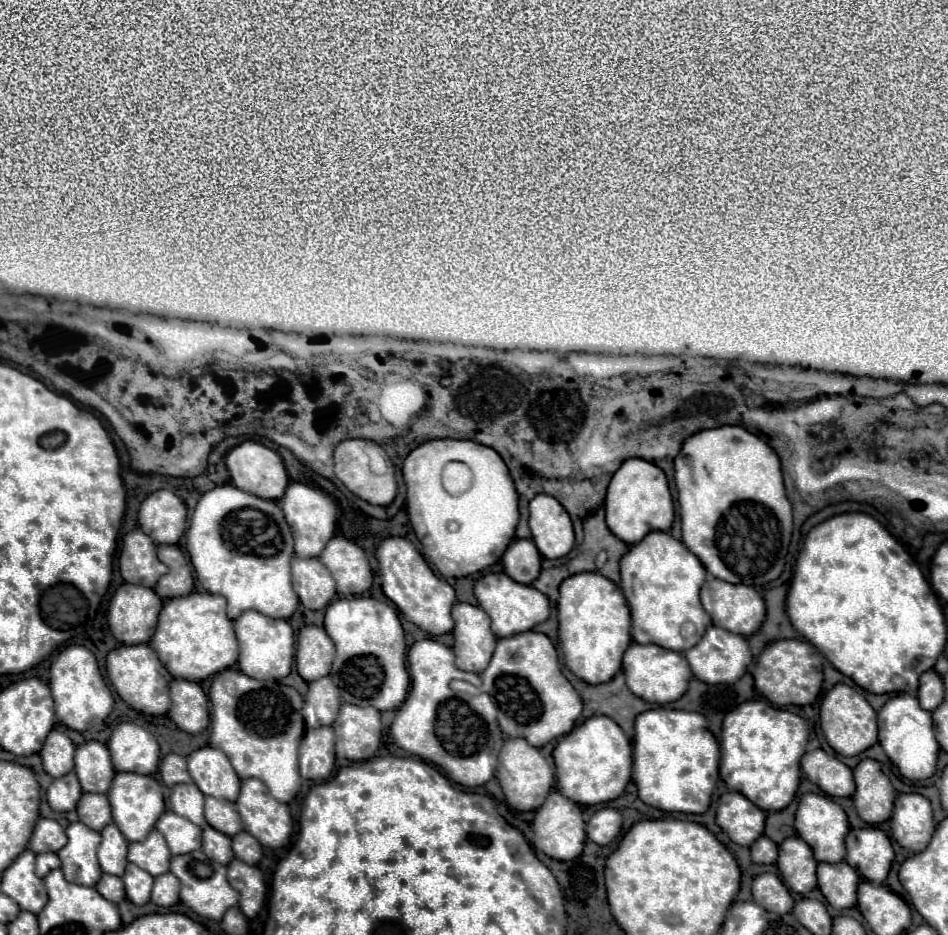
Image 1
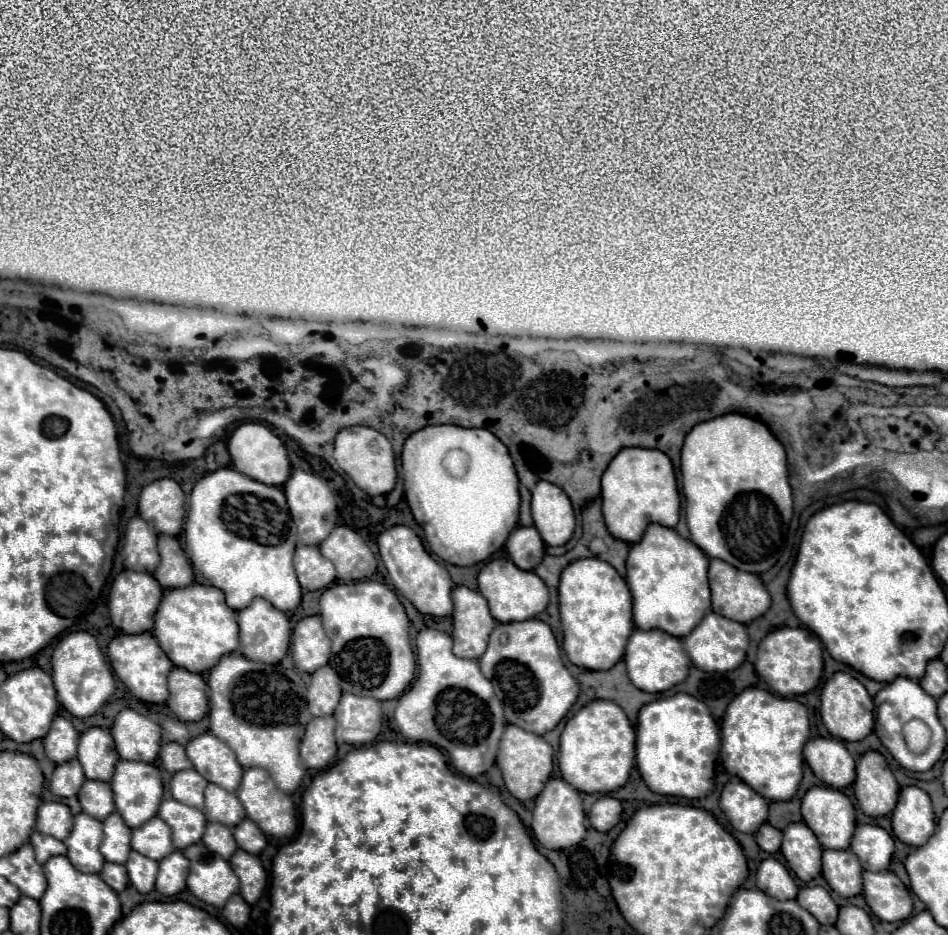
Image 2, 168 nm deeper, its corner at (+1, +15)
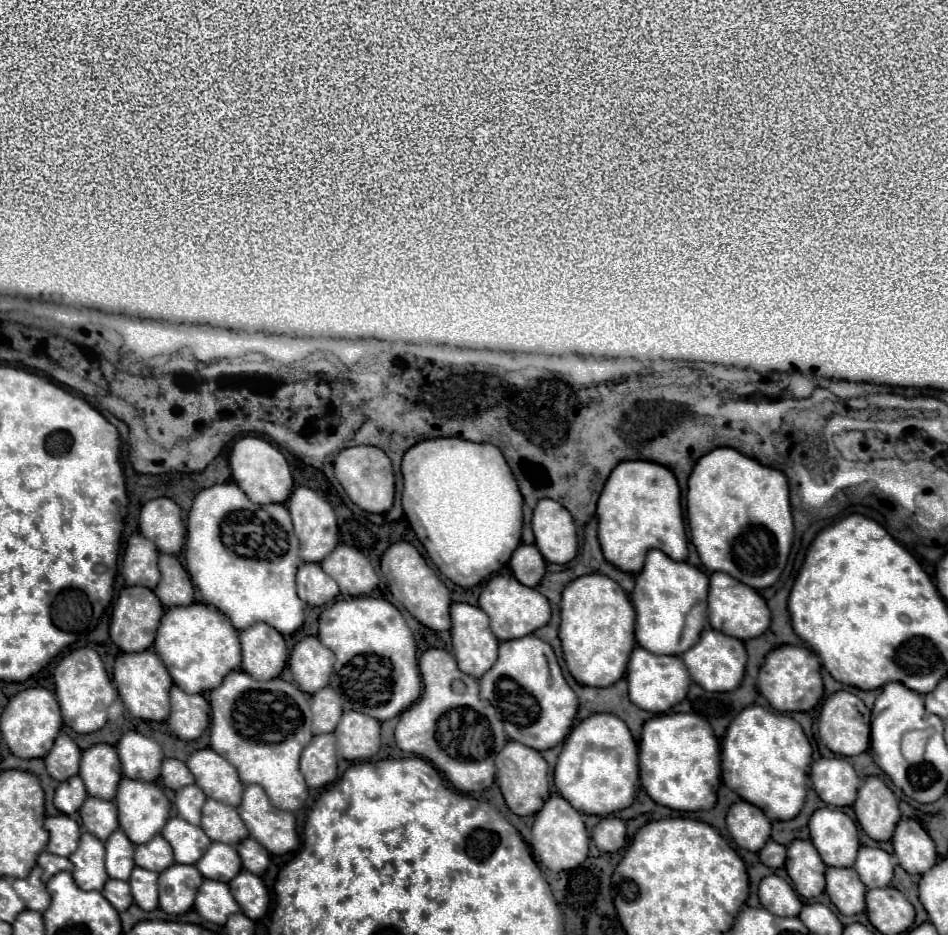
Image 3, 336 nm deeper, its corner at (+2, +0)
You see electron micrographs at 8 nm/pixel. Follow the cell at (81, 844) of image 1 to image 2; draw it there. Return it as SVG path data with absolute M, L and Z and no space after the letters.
M85 812L77 814L73 830L69 838L65 838L63 842L67 846L67 858L79 872L91 874L101 872L105 864L105 858L99 852L101 840L103 840L103 824Z

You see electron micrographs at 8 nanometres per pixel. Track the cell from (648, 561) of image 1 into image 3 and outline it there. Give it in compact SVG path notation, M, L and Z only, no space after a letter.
M652 549L646 555L642 571L636 575L632 589L632 605L636 609L636 641L654 655L682 655L700 639L700 633L708 621L706 615L708 575L686 563L674 561L664 551Z

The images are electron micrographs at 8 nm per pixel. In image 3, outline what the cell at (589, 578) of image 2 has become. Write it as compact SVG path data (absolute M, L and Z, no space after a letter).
M582 575L564 587L560 615L560 641L570 675L588 687L610 687L622 679L634 647L636 617L626 591L608 575Z

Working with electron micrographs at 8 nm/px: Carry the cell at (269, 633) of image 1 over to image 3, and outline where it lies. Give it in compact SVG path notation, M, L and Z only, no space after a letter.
M254 623L252 627L240 631L242 643L242 665L240 669L254 679L276 679L286 665L286 643L282 635L266 625Z

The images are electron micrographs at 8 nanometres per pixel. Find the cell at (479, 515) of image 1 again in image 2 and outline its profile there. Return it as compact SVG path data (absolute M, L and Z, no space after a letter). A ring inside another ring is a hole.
M451 424L425 426L413 432L403 444L403 480L405 480L405 498L415 516L415 522L423 528L429 548L445 562L455 566L473 566L487 560L503 548L509 534L517 528L519 522L519 480L513 468L513 460L505 444L491 434L487 428L461 428ZM451 450L463 450L469 456L469 466L465 476L455 478L443 468L443 458Z

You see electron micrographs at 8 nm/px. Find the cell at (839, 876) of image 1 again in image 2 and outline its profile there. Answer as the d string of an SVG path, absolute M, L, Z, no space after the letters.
M823 850L823 878L833 892L845 898L861 894L861 872L863 868L851 850Z

